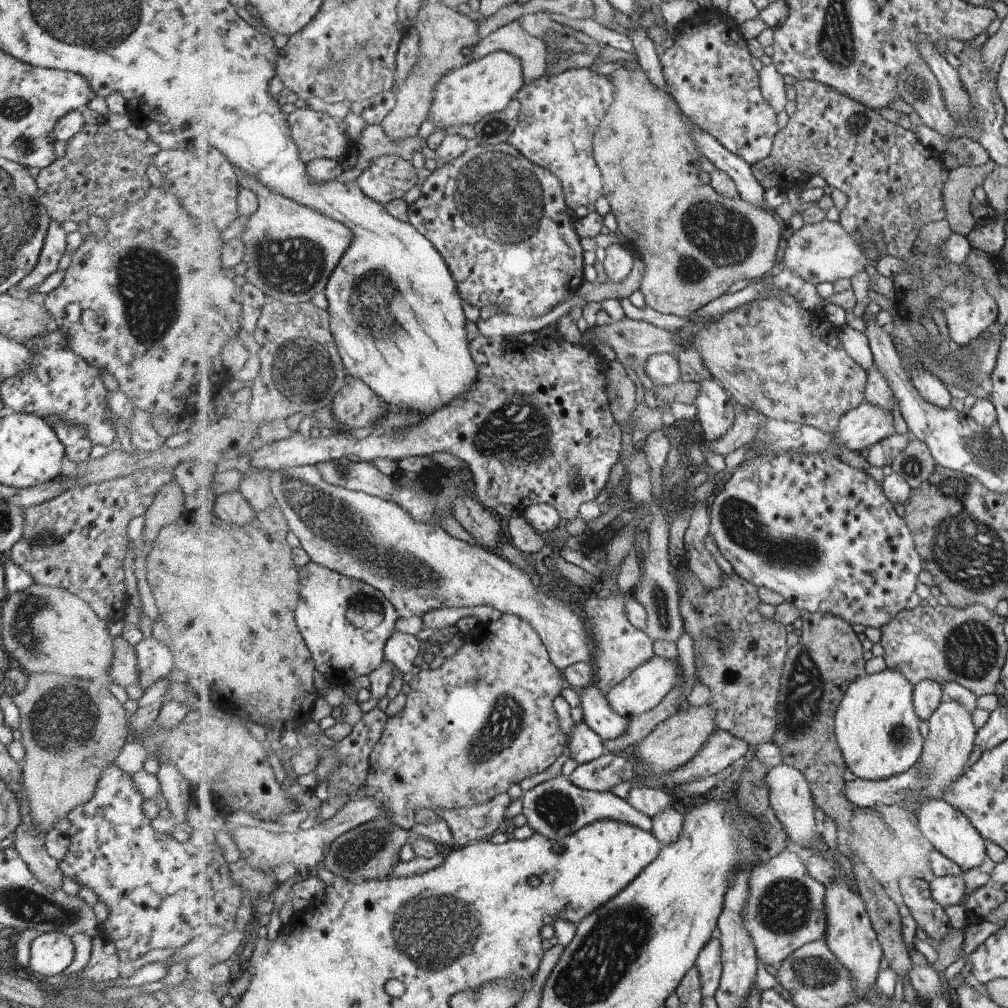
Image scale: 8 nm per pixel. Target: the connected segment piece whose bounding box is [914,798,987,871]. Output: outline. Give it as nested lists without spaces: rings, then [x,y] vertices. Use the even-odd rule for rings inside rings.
[[[944,798],[925,799],[914,814],[918,818],[920,829],[934,848],[956,862],[964,871],[983,864],[983,860],[987,858],[987,848],[982,833],[975,828],[966,813],[949,804]]]

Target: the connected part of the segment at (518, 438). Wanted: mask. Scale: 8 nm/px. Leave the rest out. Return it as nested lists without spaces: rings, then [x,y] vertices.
[[[479,335],[477,338],[470,341],[470,349],[474,356],[475,362],[478,365],[479,374],[478,381],[474,384],[474,387],[466,392],[466,395],[462,396],[462,399],[455,399],[454,403],[449,403],[446,407],[437,410],[429,418],[419,422],[419,424],[401,431],[400,433],[393,433],[392,435],[379,435],[378,433],[371,434],[367,438],[355,440],[353,437],[339,436],[336,437],[332,434],[329,437],[317,437],[303,436],[303,434],[295,433],[288,439],[265,445],[256,451],[252,451],[251,455],[248,455],[249,465],[256,469],[269,469],[272,472],[287,471],[295,467],[306,467],[318,465],[333,461],[335,459],[342,459],[349,456],[349,454],[357,455],[361,461],[373,461],[377,458],[389,458],[391,460],[399,461],[402,458],[408,456],[417,456],[424,454],[435,454],[435,452],[447,452],[463,460],[468,466],[471,472],[471,476],[474,482],[474,495],[479,502],[488,509],[492,510],[501,506],[501,504],[511,504],[515,506],[523,506],[526,510],[531,505],[536,504],[550,504],[554,506],[560,513],[563,520],[567,522],[573,522],[575,516],[579,516],[579,508],[581,504],[589,502],[589,500],[595,500],[603,488],[607,486],[609,482],[609,474],[613,470],[613,464],[617,464],[619,460],[619,454],[621,454],[621,426],[613,419],[611,414],[611,408],[609,408],[609,402],[607,401],[606,391],[606,372],[609,366],[609,362],[602,359],[602,357],[595,350],[584,347],[583,345],[571,344],[568,340],[559,336],[557,338],[544,338],[536,340],[532,345],[516,341],[506,341],[501,338],[492,339]]]

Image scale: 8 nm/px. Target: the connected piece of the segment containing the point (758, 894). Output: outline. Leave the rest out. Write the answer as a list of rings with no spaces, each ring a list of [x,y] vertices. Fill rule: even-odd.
[[[786,850],[779,856],[773,857],[773,860],[767,864],[760,867],[755,866],[752,870],[751,896],[744,911],[744,917],[746,918],[746,929],[755,941],[758,958],[763,965],[770,964],[778,968],[781,966],[781,962],[802,946],[826,938],[826,886],[810,875],[805,860],[799,858],[798,855]]]

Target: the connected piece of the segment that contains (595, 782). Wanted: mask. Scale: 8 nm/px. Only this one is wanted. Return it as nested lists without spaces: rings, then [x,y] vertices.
[[[606,752],[603,756],[592,760],[591,762],[579,765],[577,770],[570,775],[570,779],[579,785],[582,789],[588,791],[610,791],[619,786],[621,782],[629,782],[637,778],[635,776],[635,766],[631,760],[627,760],[626,754]]]

